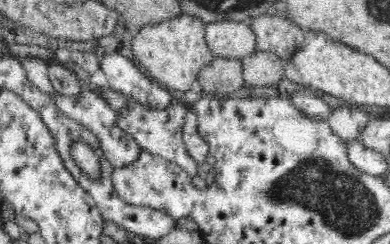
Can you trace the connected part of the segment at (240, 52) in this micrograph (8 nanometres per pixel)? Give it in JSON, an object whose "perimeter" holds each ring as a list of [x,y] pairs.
{"perimeter":[[[213,21],[205,26],[206,40],[216,56],[240,59],[257,50],[249,21]]]}

